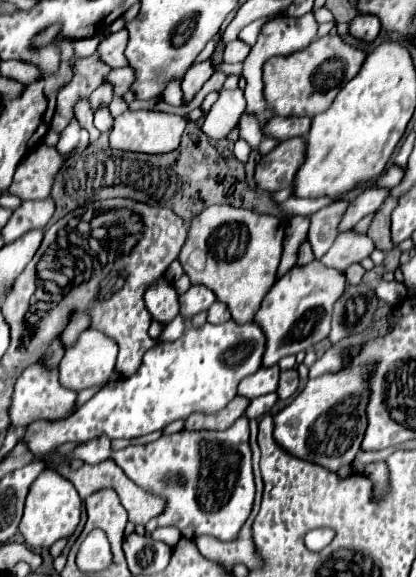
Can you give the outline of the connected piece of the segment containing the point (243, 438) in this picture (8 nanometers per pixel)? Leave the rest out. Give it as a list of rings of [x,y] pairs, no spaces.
[[[246,415],[238,417],[238,421],[234,421],[234,425],[230,425],[230,429],[224,431],[194,431],[194,433],[186,433],[186,429],[172,433],[172,435],[162,435],[160,439],[146,443],[146,445],[128,445],[122,451],[110,451],[108,447],[108,437],[96,437],[96,441],[86,441],[80,443],[74,451],[70,451],[68,455],[58,455],[52,453],[46,463],[54,465],[54,463],[62,463],[62,461],[72,461],[72,459],[82,459],[84,463],[98,463],[112,457],[122,469],[124,473],[144,491],[150,491],[156,497],[162,497],[166,501],[166,509],[150,519],[146,531],[150,533],[156,527],[164,527],[164,525],[174,525],[180,529],[180,533],[186,539],[196,539],[198,535],[212,535],[220,541],[234,541],[246,521],[246,517],[252,511],[252,503],[254,503],[254,493],[256,493],[256,485],[254,485],[254,475],[252,475],[252,453],[250,453],[250,445],[248,445],[248,419]]]

